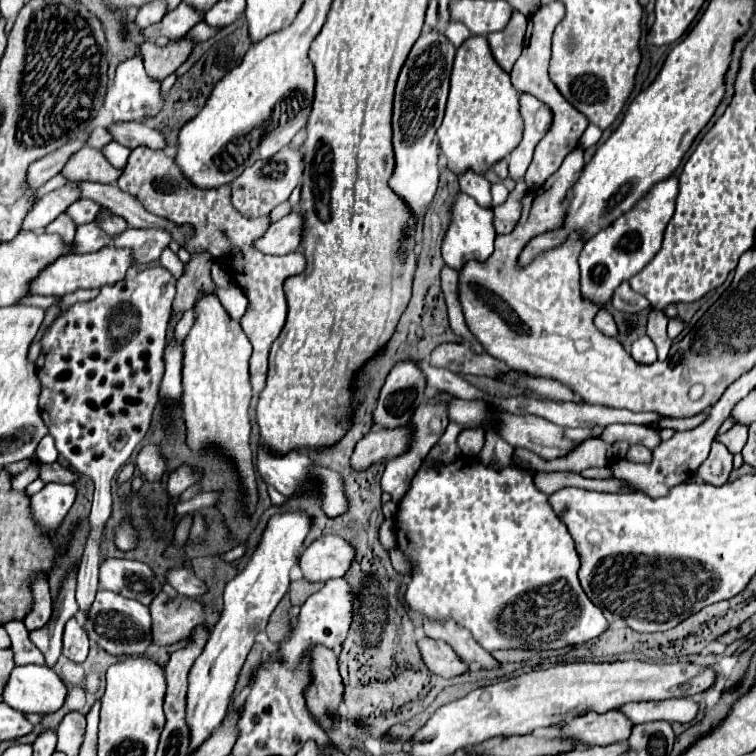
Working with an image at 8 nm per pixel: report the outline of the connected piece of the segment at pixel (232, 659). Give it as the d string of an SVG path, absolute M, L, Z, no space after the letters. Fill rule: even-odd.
M284 512L272 516L268 528L262 534L260 546L250 556L246 568L228 582L224 590L224 608L220 622L210 632L202 654L196 658L188 674L186 724L190 728L190 752L202 746L222 724L238 674L256 640L256 634L266 626L270 614L290 586L290 570L298 562L296 552L302 550L308 530L310 518L304 512Z

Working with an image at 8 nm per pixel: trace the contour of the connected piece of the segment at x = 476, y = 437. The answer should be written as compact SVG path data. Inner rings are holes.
M470 428L470 430L464 430L460 436L458 436L458 446L464 454L468 456L478 456L482 446L484 446L484 432L478 430L478 428Z

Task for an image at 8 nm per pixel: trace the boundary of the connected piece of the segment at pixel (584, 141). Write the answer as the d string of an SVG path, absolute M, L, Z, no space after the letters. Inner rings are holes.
M590 124L588 128L586 128L586 132L582 134L582 138L580 138L580 148L588 148L588 146L594 146L598 140L600 140L600 136L602 136L602 130L600 128L596 128L594 124Z

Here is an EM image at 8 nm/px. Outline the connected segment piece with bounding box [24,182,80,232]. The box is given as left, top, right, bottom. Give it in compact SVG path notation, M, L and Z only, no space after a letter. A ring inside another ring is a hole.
M68 182L58 190L48 192L42 200L36 202L32 212L28 212L28 218L24 220L24 230L30 232L44 232L50 222L54 222L66 208L80 198L80 186L78 182Z

